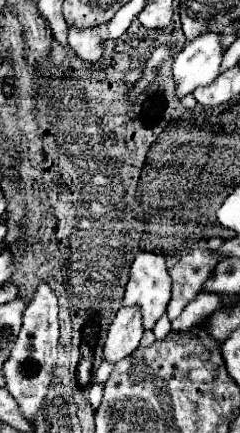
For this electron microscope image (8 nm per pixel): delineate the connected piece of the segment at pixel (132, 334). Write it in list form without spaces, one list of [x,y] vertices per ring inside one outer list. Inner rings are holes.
[[[121,308],[109,326],[109,334],[103,348],[103,360],[117,364],[139,346],[141,336],[143,328],[139,326],[139,310]]]

